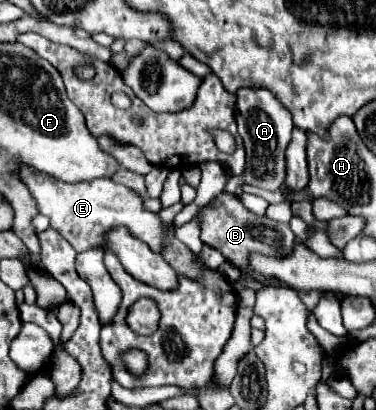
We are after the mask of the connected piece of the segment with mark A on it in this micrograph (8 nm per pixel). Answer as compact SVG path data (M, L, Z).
M240 89L236 93L238 97L238 133L244 139L246 147L246 171L244 171L244 183L276 191L284 185L286 179L286 147L292 137L292 117L286 113L288 109L282 107L282 103L268 91L268 89Z

